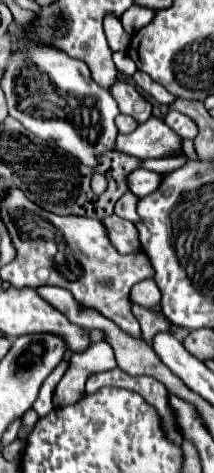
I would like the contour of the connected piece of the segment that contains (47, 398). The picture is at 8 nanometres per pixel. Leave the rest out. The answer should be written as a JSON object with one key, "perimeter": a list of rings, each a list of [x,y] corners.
{"perimeter":[[[60,362],[60,364],[47,376],[47,380],[43,382],[43,386],[41,386],[41,392],[39,392],[39,398],[35,400],[35,404],[33,404],[33,410],[39,414],[39,416],[45,416],[45,414],[49,414],[51,410],[53,410],[53,392],[55,392],[55,386],[57,386],[57,382],[63,378],[63,374],[65,374],[65,370],[67,370],[67,362]]]}

